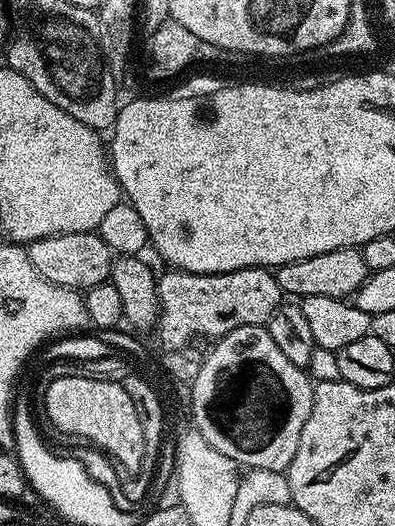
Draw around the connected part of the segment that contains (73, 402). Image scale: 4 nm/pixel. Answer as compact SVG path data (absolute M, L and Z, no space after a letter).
M76 377L73 381L57 381L49 389L49 413L61 429L74 429L101 441L105 449L113 449L113 460L122 470L140 470L143 463L144 437L140 426L139 409L121 383L103 381L98 377Z

